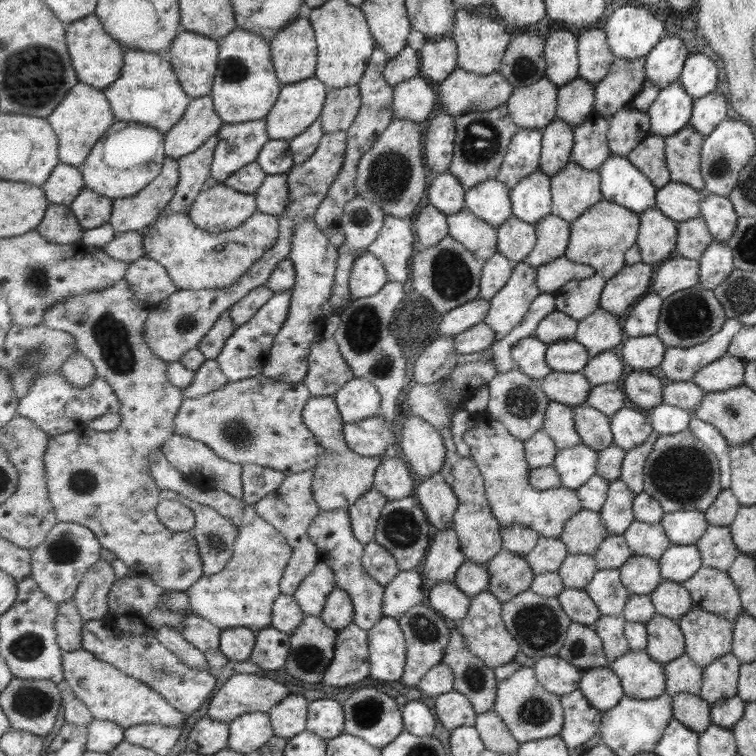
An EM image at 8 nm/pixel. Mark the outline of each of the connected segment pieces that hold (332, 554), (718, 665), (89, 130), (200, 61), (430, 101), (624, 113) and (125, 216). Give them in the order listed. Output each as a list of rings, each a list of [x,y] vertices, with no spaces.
[[[348,508],[335,510],[320,510],[313,519],[308,530],[311,540],[320,549],[320,560],[327,563],[336,573],[336,587],[349,593],[354,602],[354,623],[365,630],[371,630],[384,618],[385,586],[379,584],[364,567],[363,553],[365,545],[356,536],[353,530],[352,518]]]
[[[729,652],[705,666],[698,694],[700,699],[711,706],[718,700],[735,696],[739,665],[737,657]]]
[[[81,82],[68,92],[57,112],[53,112],[53,116],[48,116],[47,119],[60,137],[60,162],[74,167],[84,164],[93,147],[116,121],[107,95]]]
[[[181,30],[167,56],[177,73],[181,86],[189,96],[211,94],[219,68],[219,42],[200,33]]]
[[[413,77],[404,80],[394,87],[394,118],[407,119],[413,122],[425,122],[427,118],[431,118],[431,112],[435,110],[437,105],[437,94],[435,90],[427,84],[427,78]]]
[[[633,104],[623,107],[611,118],[608,130],[609,148],[614,154],[627,156],[650,134],[652,121],[647,111],[637,110]]]
[[[167,157],[164,164],[161,174],[136,195],[114,199],[110,223],[117,234],[142,231],[172,202],[180,183],[180,164],[173,157]]]

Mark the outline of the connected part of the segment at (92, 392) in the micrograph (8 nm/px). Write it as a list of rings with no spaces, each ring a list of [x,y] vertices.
[[[62,370],[47,372],[47,374],[39,376],[33,382],[29,394],[20,400],[19,416],[29,417],[34,420],[45,432],[48,432],[53,437],[72,430],[79,430],[105,414],[121,412],[122,404],[119,396],[116,395],[112,385],[107,380],[97,377],[97,380],[91,386],[80,389],[71,386],[61,372]]]

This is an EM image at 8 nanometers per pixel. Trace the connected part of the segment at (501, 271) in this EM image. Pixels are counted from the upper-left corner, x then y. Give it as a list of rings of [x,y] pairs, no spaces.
[[[500,252],[483,265],[480,297],[491,300],[509,282],[515,265]]]

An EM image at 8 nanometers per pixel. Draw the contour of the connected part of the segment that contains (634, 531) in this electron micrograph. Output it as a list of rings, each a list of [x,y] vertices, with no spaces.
[[[635,520],[625,531],[624,537],[635,555],[649,556],[658,561],[672,545],[672,540],[661,523]]]

